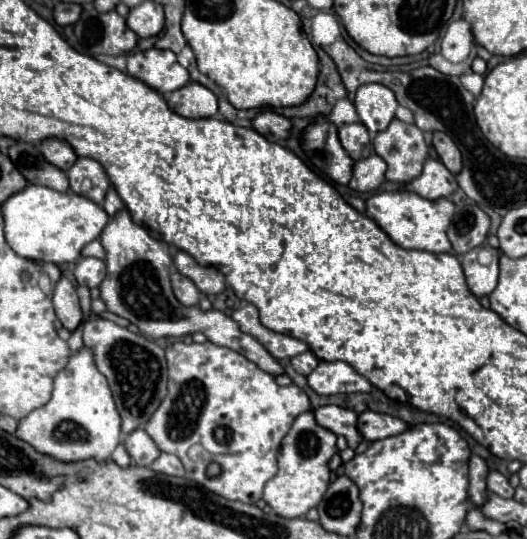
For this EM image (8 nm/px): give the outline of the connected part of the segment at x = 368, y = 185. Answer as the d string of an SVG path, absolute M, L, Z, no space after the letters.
M370 155L370 157L354 163L352 179L348 185L354 191L368 193L368 191L374 191L382 185L384 173L386 173L386 163L378 155Z

